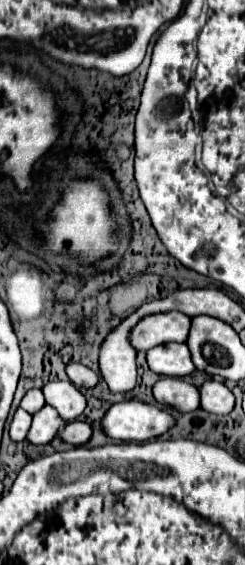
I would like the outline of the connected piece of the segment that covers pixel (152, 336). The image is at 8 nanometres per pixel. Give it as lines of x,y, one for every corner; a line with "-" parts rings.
182,312
150,314
130,332
130,344
136,352
146,352
166,342
186,342
190,330
190,316

